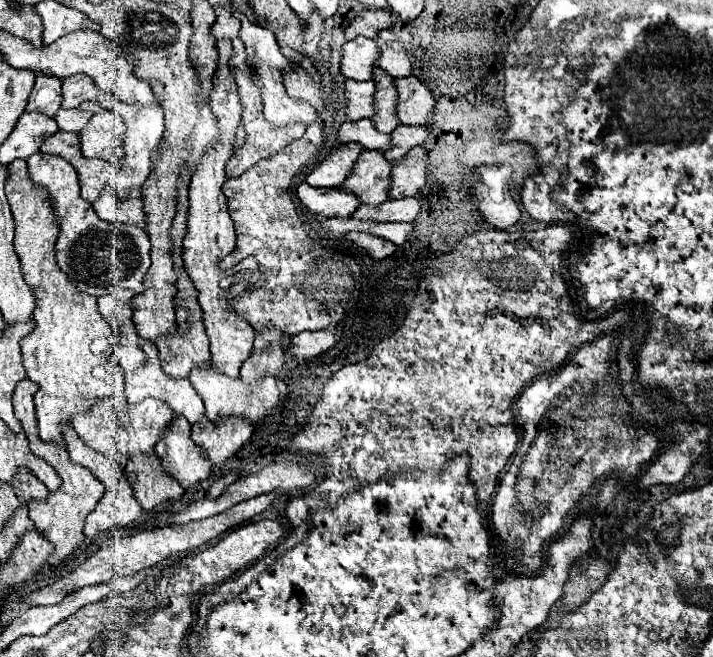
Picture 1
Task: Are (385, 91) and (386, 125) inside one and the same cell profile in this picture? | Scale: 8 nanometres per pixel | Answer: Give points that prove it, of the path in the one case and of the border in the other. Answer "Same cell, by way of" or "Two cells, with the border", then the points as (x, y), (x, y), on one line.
Same cell, by way of (384, 108)

